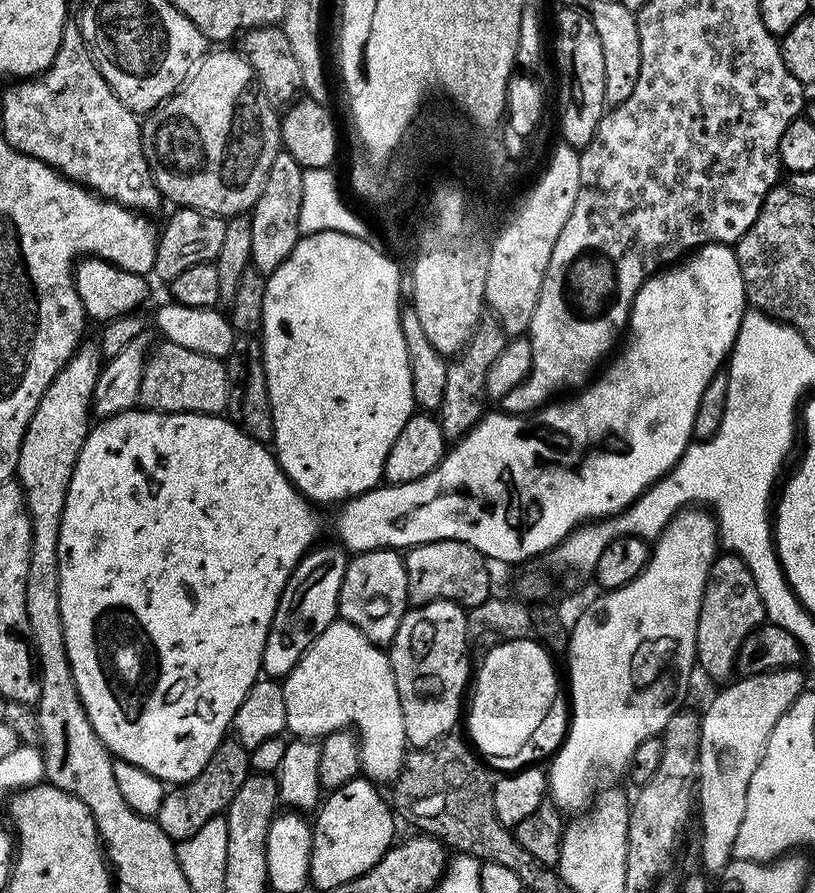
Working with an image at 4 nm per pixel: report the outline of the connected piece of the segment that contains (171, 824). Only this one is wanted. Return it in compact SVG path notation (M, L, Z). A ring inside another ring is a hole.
M226 738L195 779L177 785L165 793L156 815L159 826L165 831L166 836L175 843L193 837L206 822L227 811L239 787L249 775L249 751L234 738Z

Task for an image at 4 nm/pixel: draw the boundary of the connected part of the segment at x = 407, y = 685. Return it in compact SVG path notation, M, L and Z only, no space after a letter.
M431 600L429 604L422 604L419 606L409 607L405 612L402 622L398 626L398 634L394 634L392 643L387 649L388 660L392 663L392 669L394 670L394 682L398 686L398 698L402 702L402 718L406 722L406 738L409 745L412 748L429 748L431 744L436 743L442 737L449 735L453 731L452 728L456 724L456 719L461 719L462 708L460 712L460 703L465 703L466 692L464 696L464 687L469 687L470 684L470 672L468 676L468 645L470 645L470 639L467 636L466 624L470 619L469 613L465 609L461 608L459 604L453 602L453 600Z

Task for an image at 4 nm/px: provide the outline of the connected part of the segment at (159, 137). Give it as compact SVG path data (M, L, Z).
M236 50L233 52L209 51L204 59L196 65L195 72L185 80L184 87L179 92L175 92L168 100L165 100L163 104L158 105L153 112L147 113L142 124L142 131L144 133L144 153L148 156L148 164L152 167L152 176L156 179L156 188L160 191L161 197L165 201L173 200L173 205L181 208L197 208L201 212L209 212L225 218L251 213L262 194L262 186L266 186L270 166L274 166L274 158L282 150L280 116L277 109L272 107L264 91L260 89L260 83L257 82L256 76L252 73L252 67L249 66L248 61Z

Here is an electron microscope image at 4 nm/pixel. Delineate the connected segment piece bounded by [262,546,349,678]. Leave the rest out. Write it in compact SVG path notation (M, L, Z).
M313 547L305 552L292 577L286 582L280 595L274 618L270 622L270 634L266 634L266 646L262 654L262 672L268 678L283 678L294 670L294 666L306 654L306 650L337 619L340 607L338 594L342 590L342 574L346 574L349 557L345 549Z

